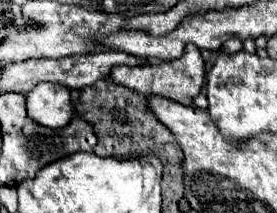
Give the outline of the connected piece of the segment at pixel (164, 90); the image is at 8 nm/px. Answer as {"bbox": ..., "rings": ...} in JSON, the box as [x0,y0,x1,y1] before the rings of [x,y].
{"bbox":[111,45,205,105],"rings":[[[187,45],[183,57],[173,61],[163,61],[157,65],[145,65],[145,67],[127,67],[117,65],[111,69],[111,77],[115,83],[125,85],[137,93],[143,95],[161,95],[167,99],[173,99],[183,105],[193,105],[193,99],[201,93],[201,87],[205,83],[205,63],[201,57],[201,51],[195,45]]]}

